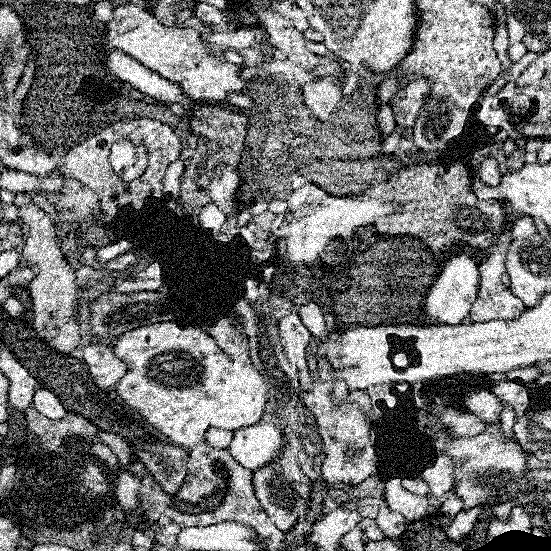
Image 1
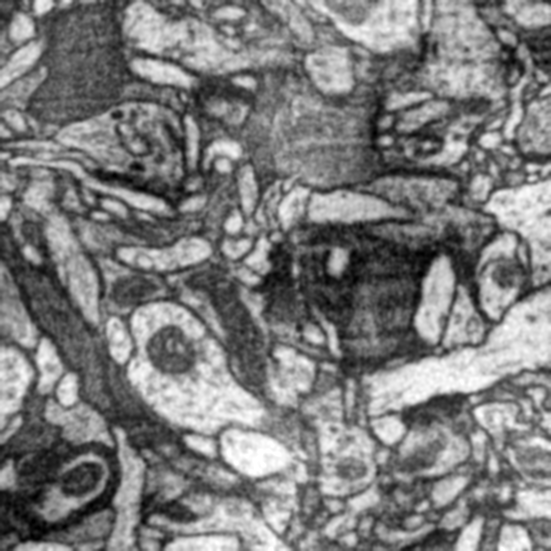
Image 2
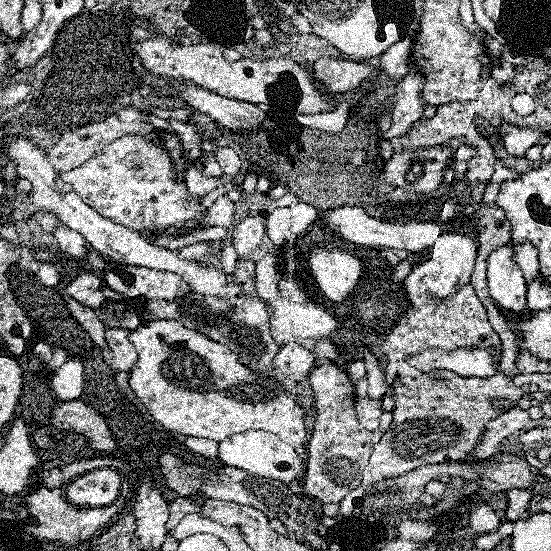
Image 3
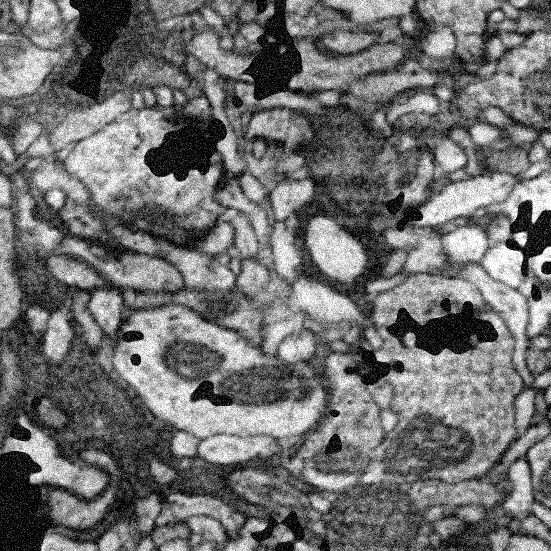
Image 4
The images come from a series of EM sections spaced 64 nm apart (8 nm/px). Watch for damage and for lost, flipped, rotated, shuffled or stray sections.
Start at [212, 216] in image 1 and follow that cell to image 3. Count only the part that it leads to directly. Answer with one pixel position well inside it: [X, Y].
[229, 258]

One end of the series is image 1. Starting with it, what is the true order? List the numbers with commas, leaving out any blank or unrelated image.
1, 2, 3, 4

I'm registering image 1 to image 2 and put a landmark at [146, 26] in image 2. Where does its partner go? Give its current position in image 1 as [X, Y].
[145, 36]

